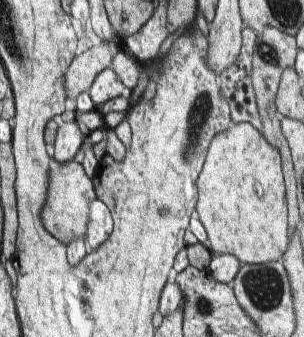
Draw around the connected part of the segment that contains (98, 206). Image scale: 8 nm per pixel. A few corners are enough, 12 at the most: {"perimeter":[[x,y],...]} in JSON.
{"perimeter":[[97,198],[90,204],[88,249],[102,246],[113,230],[109,206]]}

